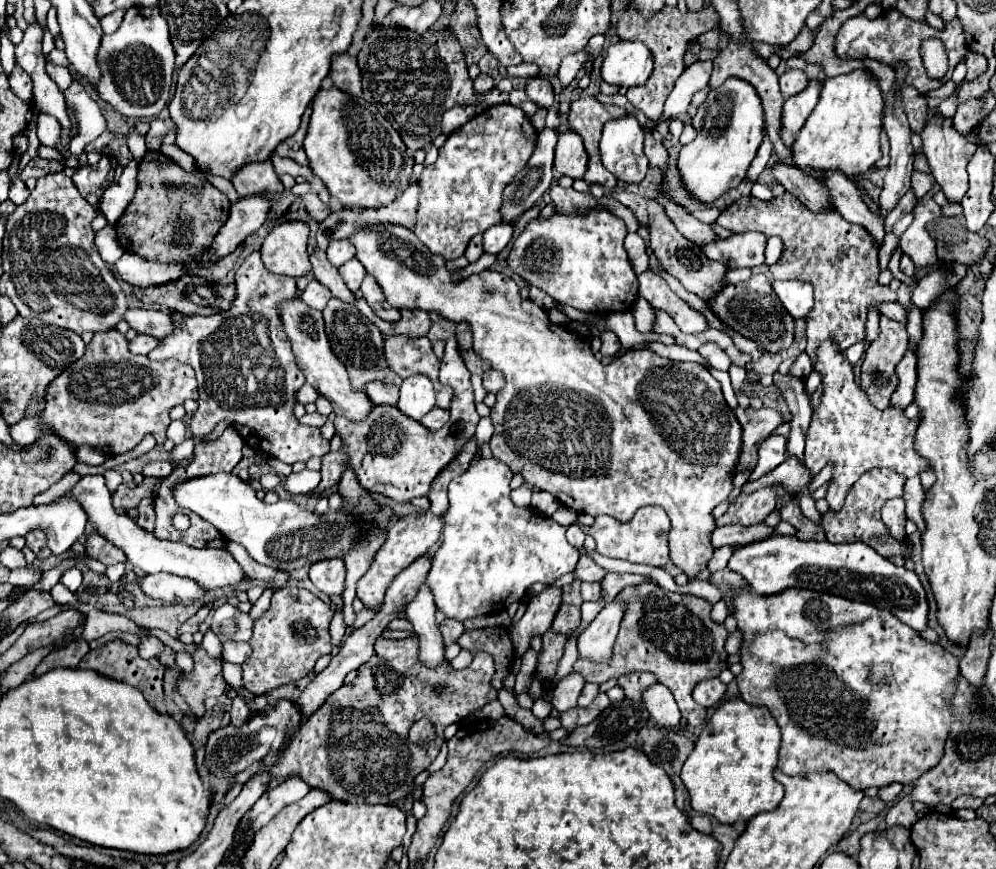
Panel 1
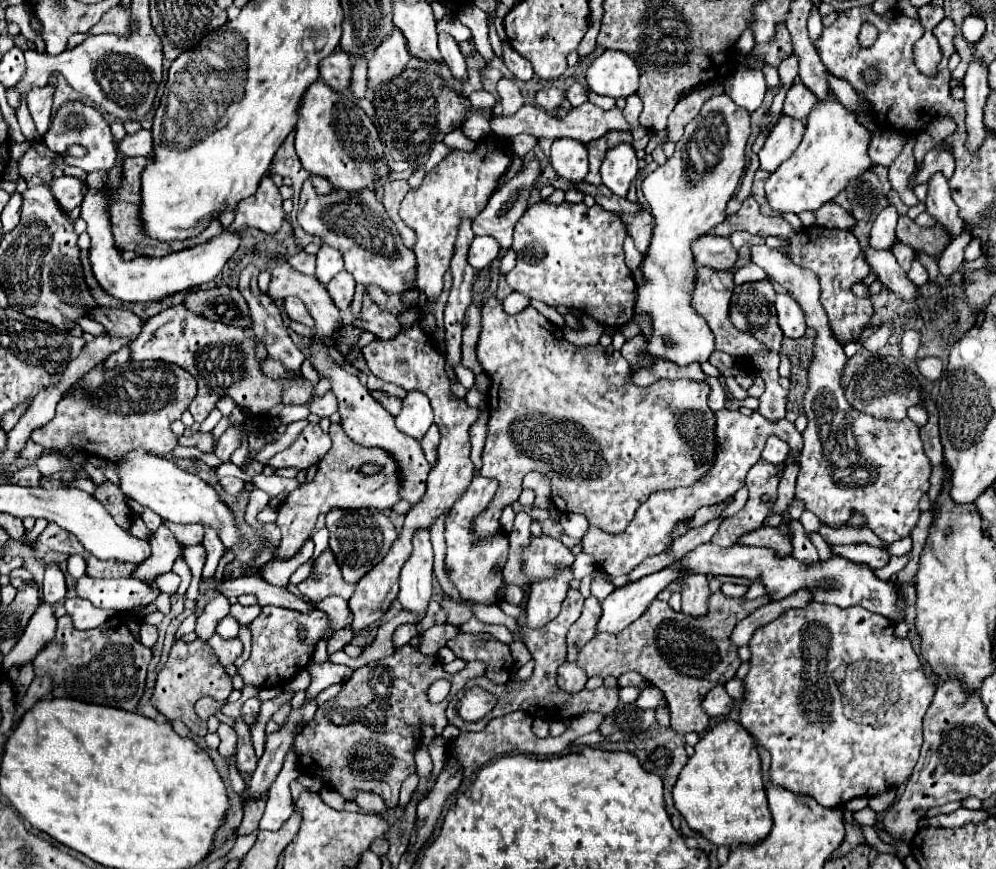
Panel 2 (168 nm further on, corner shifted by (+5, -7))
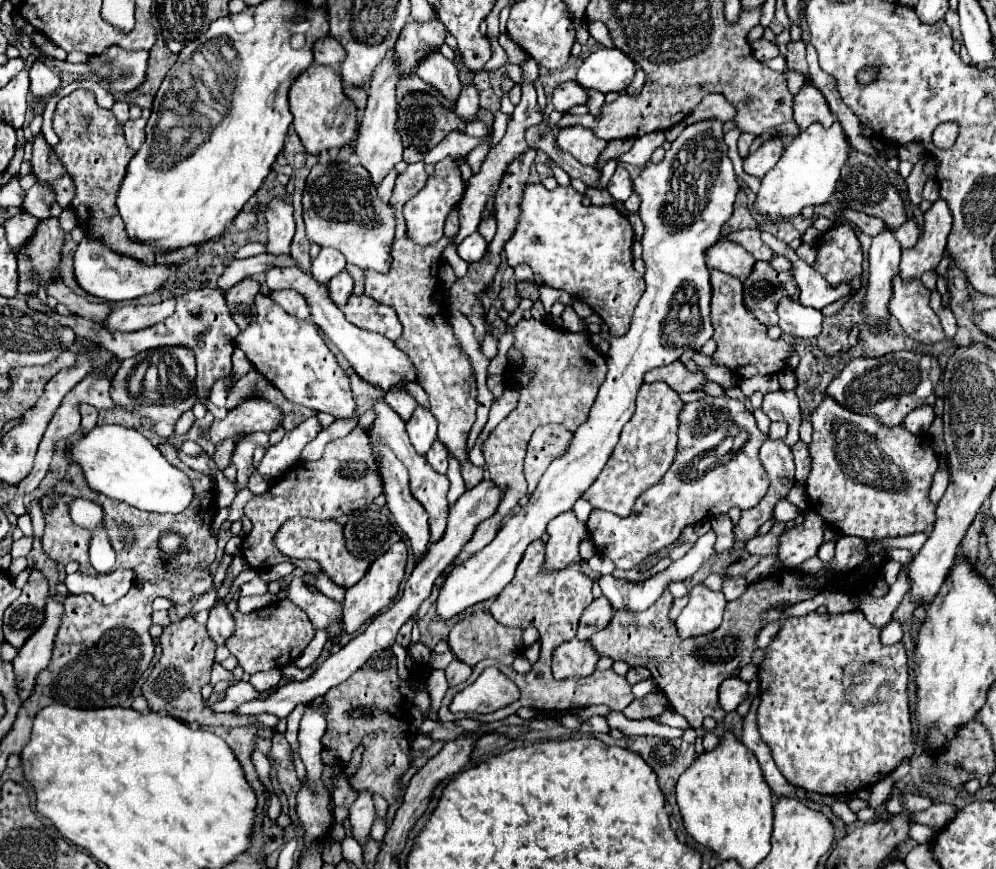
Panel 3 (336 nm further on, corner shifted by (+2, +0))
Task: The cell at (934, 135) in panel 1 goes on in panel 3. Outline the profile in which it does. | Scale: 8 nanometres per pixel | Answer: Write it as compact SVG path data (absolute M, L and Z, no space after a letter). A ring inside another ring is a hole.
M944 199L932 203L924 213L924 237L912 251L902 251L900 271L904 279L920 277L928 269L936 269L946 251L946 239L952 229L952 211Z

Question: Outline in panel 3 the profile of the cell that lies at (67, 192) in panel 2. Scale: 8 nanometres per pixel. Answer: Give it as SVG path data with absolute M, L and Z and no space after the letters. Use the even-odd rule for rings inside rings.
M36 183L28 189L22 209L32 213L36 219L48 219L50 217L50 205L56 201L56 193L52 185L48 183Z

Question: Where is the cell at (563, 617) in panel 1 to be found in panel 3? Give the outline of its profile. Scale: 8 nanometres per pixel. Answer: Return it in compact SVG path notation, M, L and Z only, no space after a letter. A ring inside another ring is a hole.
M598 597L594 599L582 613L580 623L578 623L578 639L588 639L592 637L596 631L604 629L606 623L612 619L612 605L608 599Z

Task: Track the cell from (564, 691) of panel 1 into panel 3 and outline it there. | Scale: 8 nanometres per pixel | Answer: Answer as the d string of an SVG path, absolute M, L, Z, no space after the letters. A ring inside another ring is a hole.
M570 639L568 643L562 643L554 651L552 661L552 673L556 679L570 679L570 677L588 677L594 673L598 663L596 651L588 647L588 641Z

